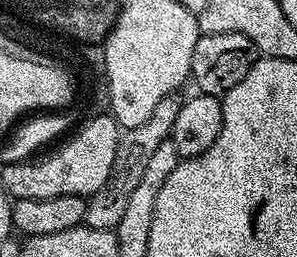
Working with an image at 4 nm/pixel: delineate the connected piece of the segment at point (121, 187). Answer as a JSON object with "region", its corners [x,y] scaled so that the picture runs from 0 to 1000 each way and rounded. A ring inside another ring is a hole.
{"region":[[[603,377],[552,381],[535,397],[532,420],[519,420],[519,436],[505,436],[505,467],[492,467],[492,482],[465,482],[407,518],[397,545],[397,591],[384,607],[384,654],[370,669],[357,716],[343,716],[343,732],[293,774],[296,805],[283,829],[279,875],[300,879],[310,895],[387,895],[397,856],[411,856],[411,840],[424,825],[438,747],[451,747],[451,732],[465,732],[465,716],[492,669],[492,638],[502,630],[508,599],[532,580],[532,560],[576,541],[586,463],[599,455],[606,405]]]}

